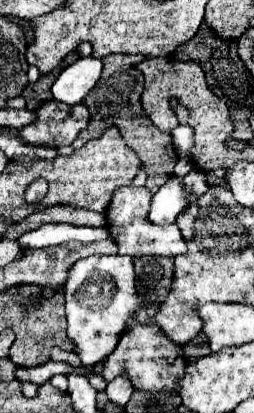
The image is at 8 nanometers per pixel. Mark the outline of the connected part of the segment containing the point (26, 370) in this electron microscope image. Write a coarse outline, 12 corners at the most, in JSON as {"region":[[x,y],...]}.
{"region":[[56,361],[38,367],[18,367],[20,381],[46,383],[56,373],[90,377],[92,369]]}

